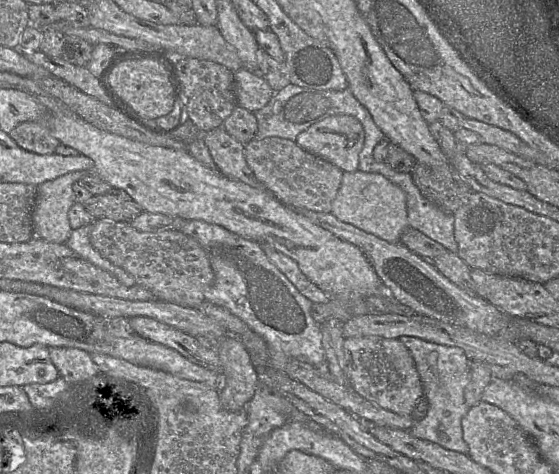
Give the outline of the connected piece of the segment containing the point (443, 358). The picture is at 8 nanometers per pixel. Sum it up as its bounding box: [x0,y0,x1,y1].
[399,336,471,455]

